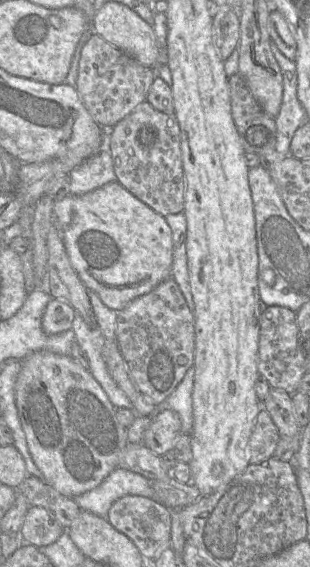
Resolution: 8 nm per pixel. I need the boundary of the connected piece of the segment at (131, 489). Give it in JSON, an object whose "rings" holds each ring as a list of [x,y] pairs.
{"rings":[[[117,467],[97,487],[73,497],[82,511],[106,518],[112,504],[125,495],[154,498],[150,480],[143,475]]]}

